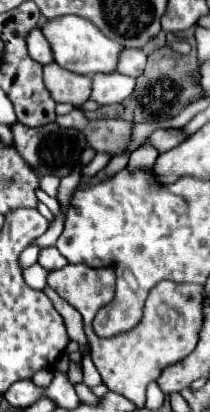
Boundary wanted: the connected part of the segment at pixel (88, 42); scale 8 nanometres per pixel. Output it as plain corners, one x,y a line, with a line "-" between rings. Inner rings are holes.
60,16
54,20
48,20
42,26
42,32
46,40
50,42
54,62
62,66
64,70
82,75
93,75
98,73
110,73
116,68
116,58
122,50
118,42
112,42
106,38
90,20
80,16

